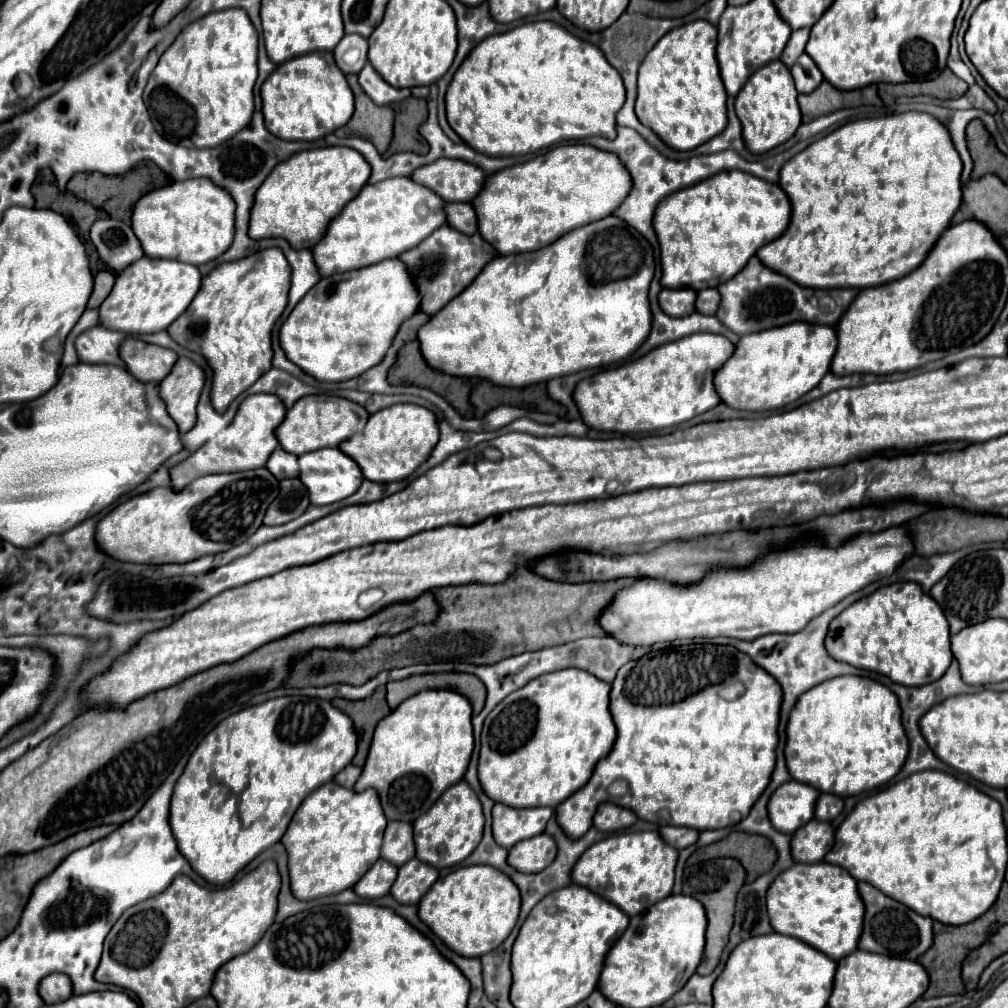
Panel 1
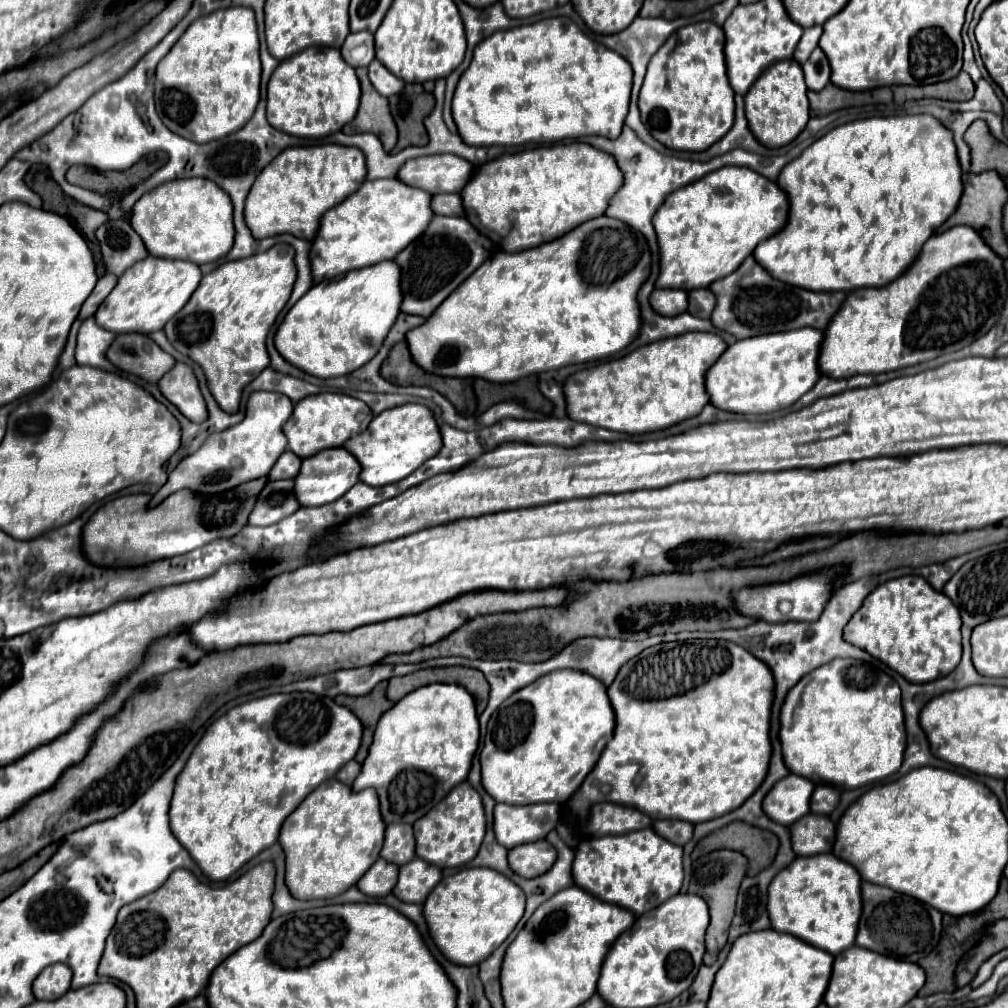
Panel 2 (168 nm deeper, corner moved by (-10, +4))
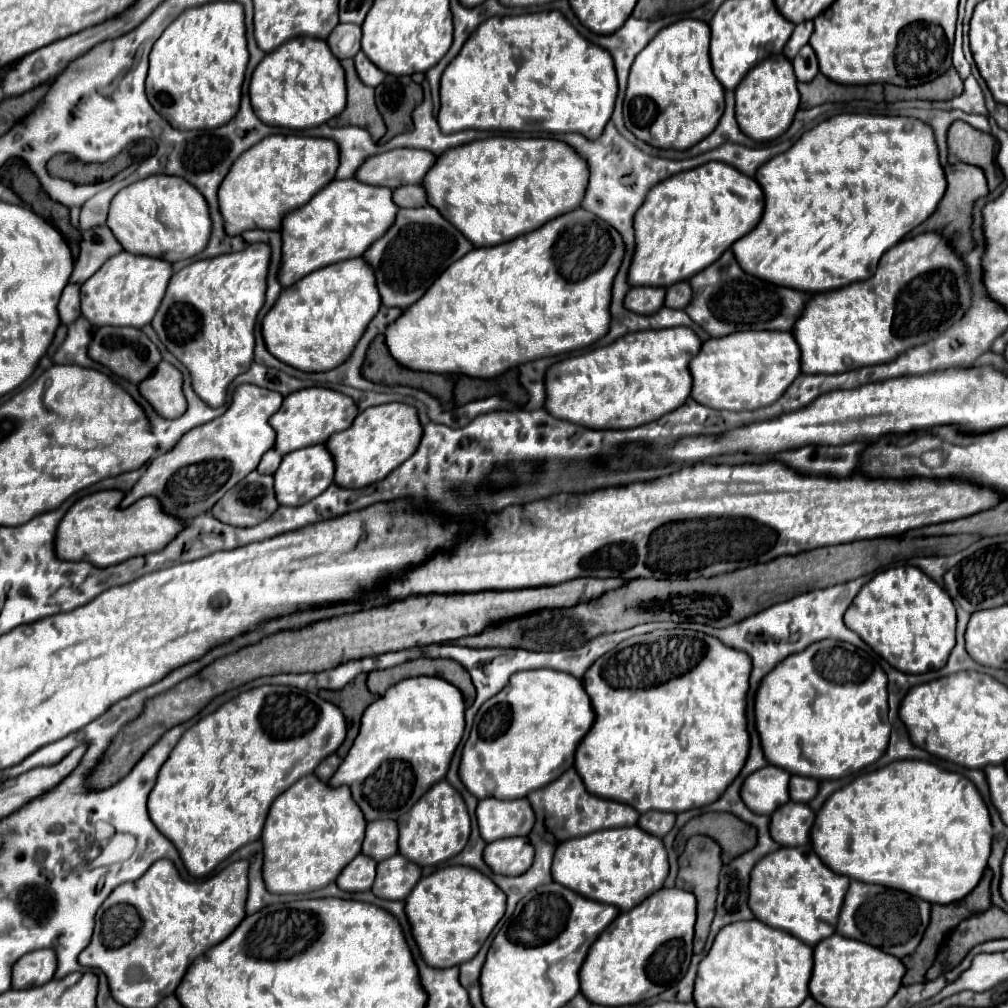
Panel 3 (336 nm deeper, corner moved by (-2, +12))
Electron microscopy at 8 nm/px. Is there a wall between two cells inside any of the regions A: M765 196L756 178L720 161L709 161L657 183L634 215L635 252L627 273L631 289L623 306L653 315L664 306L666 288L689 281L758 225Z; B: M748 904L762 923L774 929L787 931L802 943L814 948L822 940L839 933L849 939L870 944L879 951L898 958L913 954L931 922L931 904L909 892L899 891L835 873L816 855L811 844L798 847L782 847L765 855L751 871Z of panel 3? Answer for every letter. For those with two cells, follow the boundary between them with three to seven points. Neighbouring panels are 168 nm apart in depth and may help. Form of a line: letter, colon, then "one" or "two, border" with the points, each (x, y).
A: two, border (631, 286), (651, 285), (665, 288)
B: two, border (851, 880), (846, 888), (845, 896), (838, 912), (837, 922), (834, 925), (836, 932)

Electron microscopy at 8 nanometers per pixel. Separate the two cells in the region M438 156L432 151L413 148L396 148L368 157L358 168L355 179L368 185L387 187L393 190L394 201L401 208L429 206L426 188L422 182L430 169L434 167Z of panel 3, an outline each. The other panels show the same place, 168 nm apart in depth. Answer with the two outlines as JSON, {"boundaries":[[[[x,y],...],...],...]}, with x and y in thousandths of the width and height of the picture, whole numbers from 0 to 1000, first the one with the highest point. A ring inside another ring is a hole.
{"boundaries":[[[[393,147],[365,156],[355,167],[352,178],[389,188],[418,183],[434,159],[435,155],[429,150]]],[[[419,183],[401,184],[391,187],[391,199],[398,206],[415,206],[426,204],[423,187]]]]}

